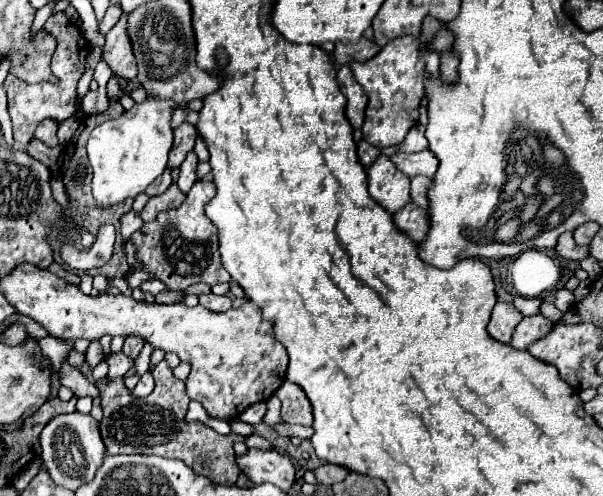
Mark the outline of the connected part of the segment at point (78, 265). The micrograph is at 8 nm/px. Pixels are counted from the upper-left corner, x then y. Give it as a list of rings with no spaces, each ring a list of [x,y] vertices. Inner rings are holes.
[[[102,225],[98,229],[94,243],[88,249],[76,249],[74,243],[68,241],[68,245],[64,245],[62,259],[72,271],[90,271],[102,267],[112,257],[114,239],[116,239],[114,225]]]

